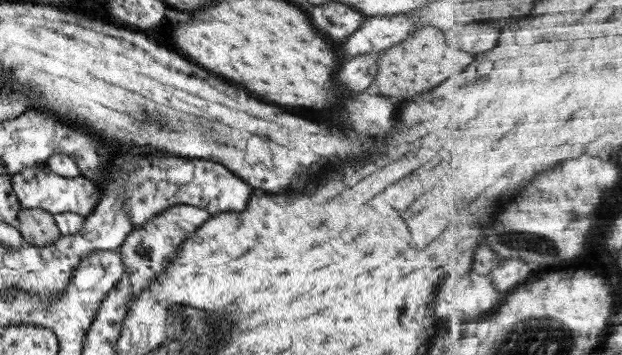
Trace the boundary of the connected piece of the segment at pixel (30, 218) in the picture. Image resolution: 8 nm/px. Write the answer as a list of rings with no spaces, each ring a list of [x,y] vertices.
[[[25,208],[17,213],[17,231],[31,246],[47,246],[60,237],[53,216],[40,208]]]

